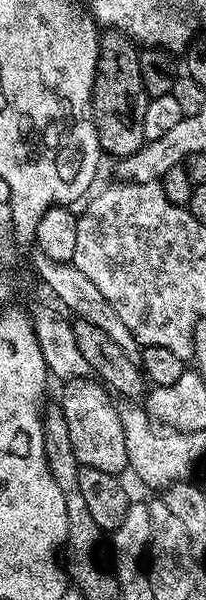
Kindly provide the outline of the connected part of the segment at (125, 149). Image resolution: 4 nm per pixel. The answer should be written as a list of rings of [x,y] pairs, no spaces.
[[[120,34],[113,36],[101,46],[101,56],[97,59],[97,77],[93,83],[91,115],[102,153],[106,157],[124,158],[135,154],[146,143],[143,134],[143,114],[151,99],[141,81],[141,71],[137,65],[138,49],[134,41]]]

